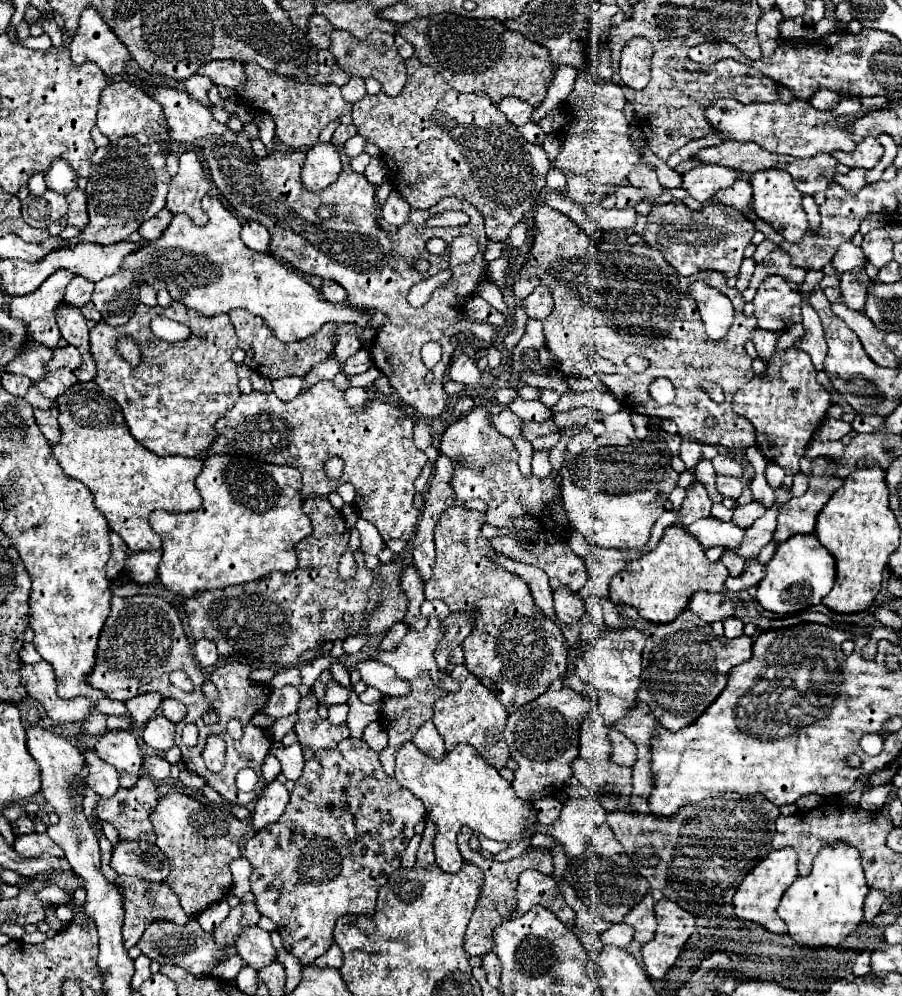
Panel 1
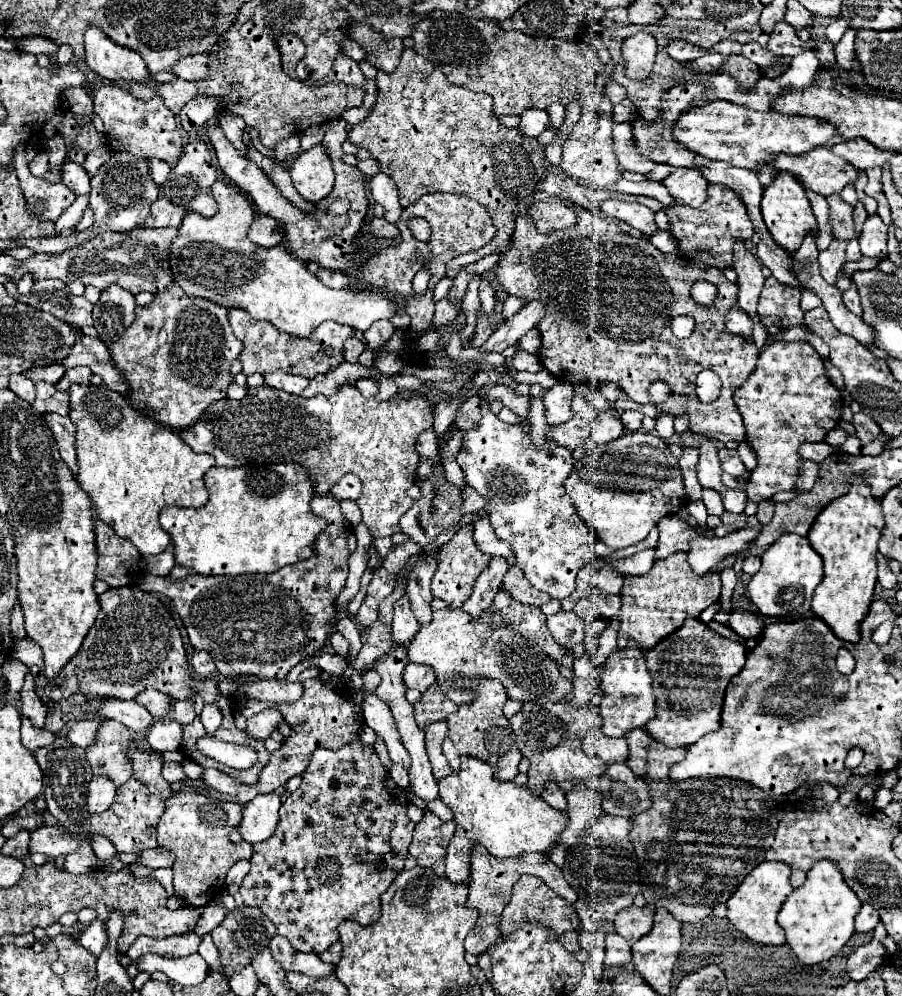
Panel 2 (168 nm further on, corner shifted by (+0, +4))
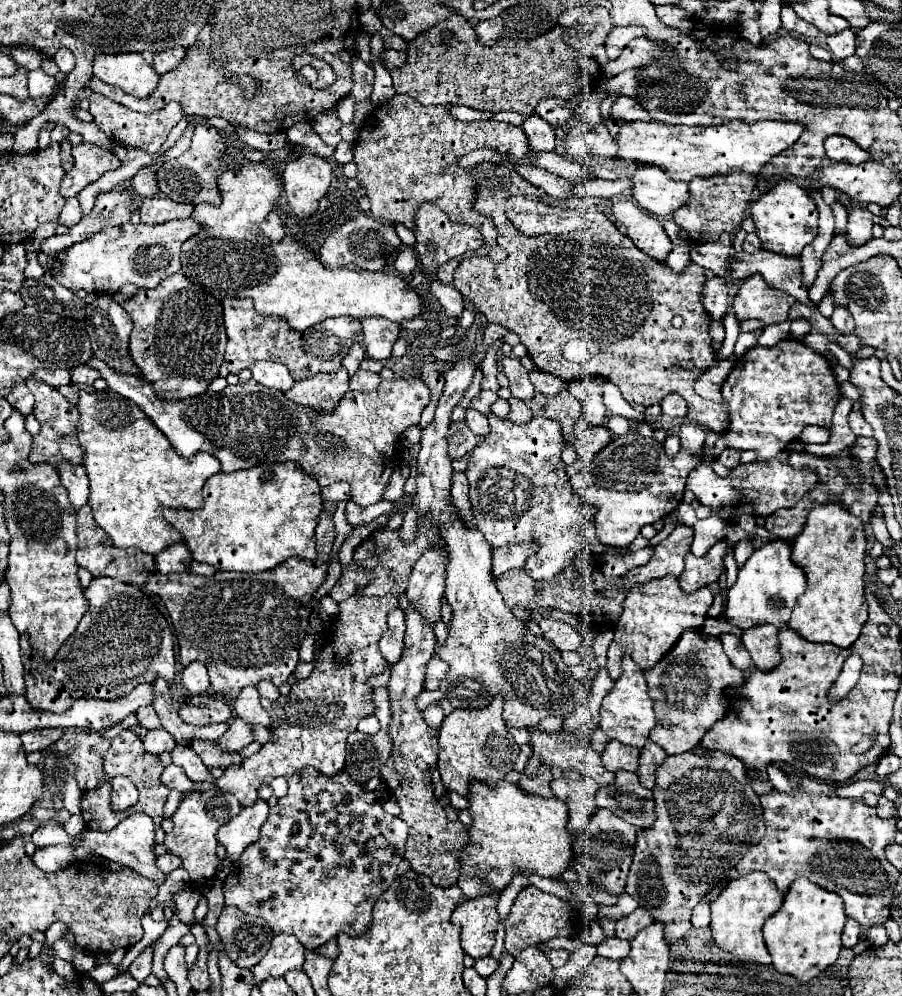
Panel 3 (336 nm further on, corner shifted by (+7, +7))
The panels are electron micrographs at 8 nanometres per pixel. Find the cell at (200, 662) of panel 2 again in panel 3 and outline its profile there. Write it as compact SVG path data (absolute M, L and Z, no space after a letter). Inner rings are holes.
M193 662L183 670L183 684L189 690L191 696L199 696L199 694L207 694L209 692L209 676L207 670L201 662Z

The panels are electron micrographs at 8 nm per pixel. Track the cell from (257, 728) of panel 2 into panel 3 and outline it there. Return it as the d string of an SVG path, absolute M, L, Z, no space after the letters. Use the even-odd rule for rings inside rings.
M235 718L229 726L229 730L217 740L217 746L223 752L239 752L243 746L253 742L253 732L251 726L245 724L241 718Z

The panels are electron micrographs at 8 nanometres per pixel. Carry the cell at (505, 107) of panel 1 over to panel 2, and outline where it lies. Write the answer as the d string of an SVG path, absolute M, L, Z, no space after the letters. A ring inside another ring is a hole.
M530 107L528 111L524 111L524 115L520 115L518 129L522 133L526 133L528 137L538 137L546 127L548 127L548 113L546 111Z

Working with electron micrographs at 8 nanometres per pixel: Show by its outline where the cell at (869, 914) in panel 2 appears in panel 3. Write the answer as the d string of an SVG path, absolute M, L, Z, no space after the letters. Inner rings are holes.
M849 918L849 920L845 922L845 930L843 930L843 936L841 936L843 946L845 946L845 948L853 948L853 946L859 942L859 936L861 936L861 924L859 924L857 920Z

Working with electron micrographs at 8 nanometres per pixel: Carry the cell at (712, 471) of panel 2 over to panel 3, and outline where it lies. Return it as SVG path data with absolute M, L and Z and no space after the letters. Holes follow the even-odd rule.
M683 422L681 430L679 430L679 438L681 438L681 446L689 448L689 450L701 450L703 442L705 442L705 430L699 424L693 422Z

